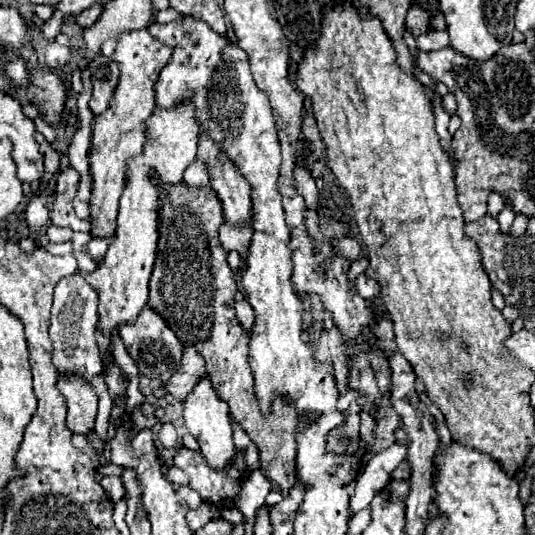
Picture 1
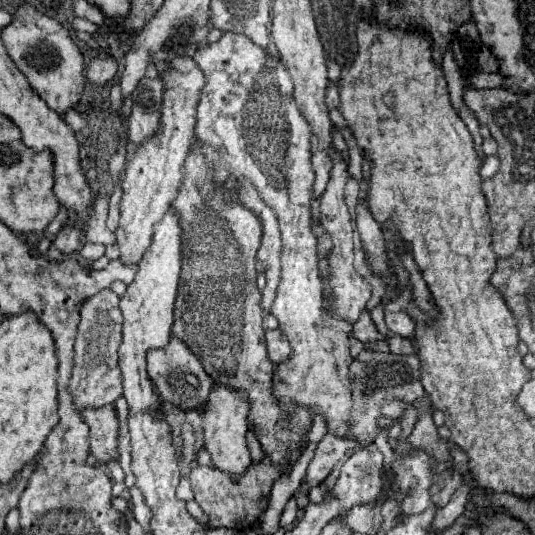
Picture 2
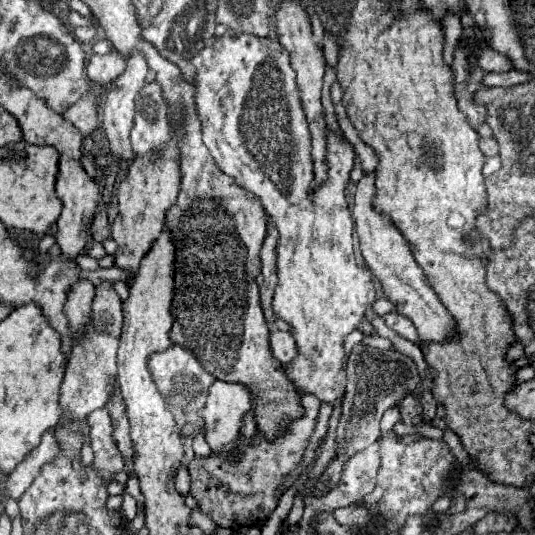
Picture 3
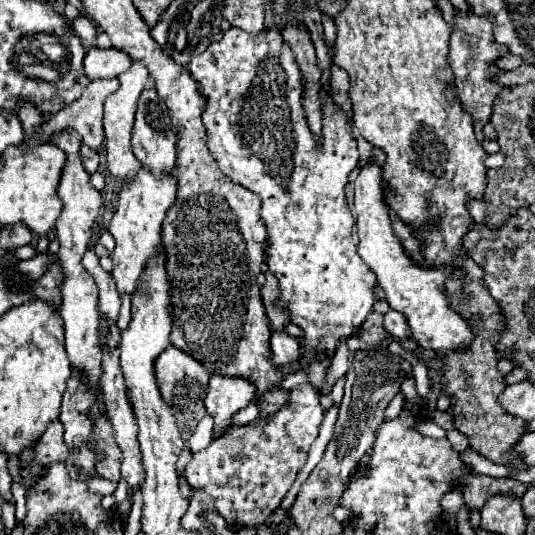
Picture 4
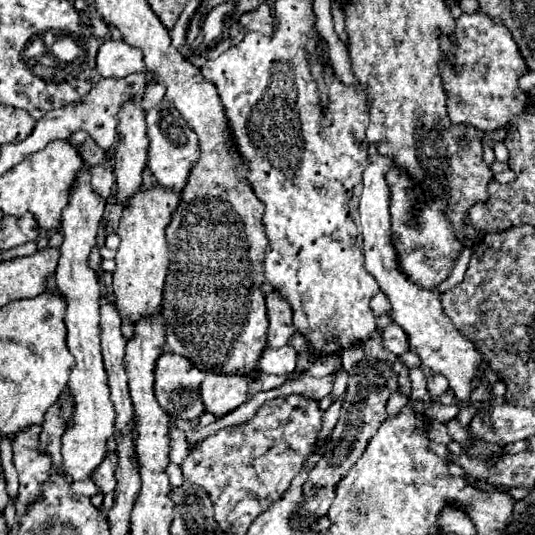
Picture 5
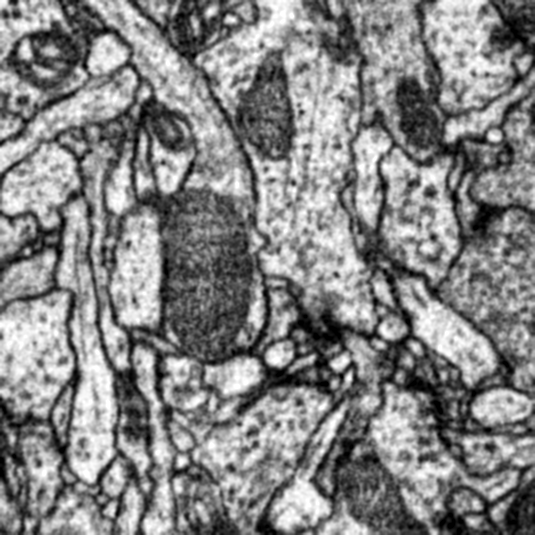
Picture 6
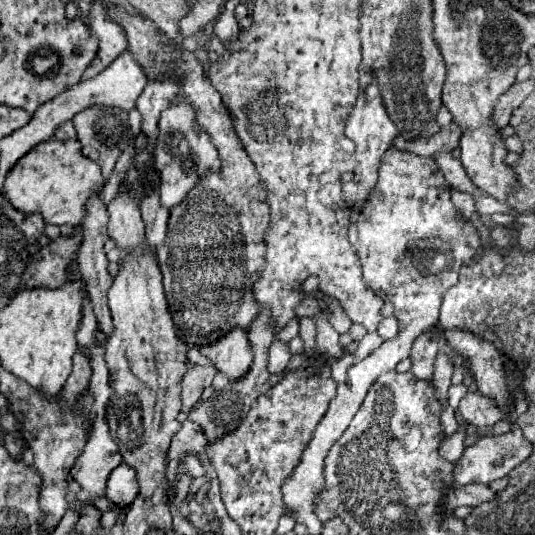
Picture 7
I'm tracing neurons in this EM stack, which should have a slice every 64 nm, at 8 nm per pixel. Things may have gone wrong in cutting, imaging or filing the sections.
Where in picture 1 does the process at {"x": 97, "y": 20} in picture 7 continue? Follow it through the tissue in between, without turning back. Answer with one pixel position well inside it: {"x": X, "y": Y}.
{"x": 57, "y": 56}

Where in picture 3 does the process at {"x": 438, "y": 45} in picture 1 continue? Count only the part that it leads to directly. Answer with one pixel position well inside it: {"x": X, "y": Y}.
{"x": 513, "y": 78}

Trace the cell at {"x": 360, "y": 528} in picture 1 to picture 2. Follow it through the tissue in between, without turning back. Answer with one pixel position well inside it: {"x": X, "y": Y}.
{"x": 410, "y": 529}

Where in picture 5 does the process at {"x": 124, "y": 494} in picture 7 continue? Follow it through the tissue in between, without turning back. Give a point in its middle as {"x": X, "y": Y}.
{"x": 105, "y": 478}

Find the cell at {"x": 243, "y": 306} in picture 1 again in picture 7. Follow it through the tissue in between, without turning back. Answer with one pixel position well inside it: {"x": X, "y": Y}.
{"x": 280, "y": 354}

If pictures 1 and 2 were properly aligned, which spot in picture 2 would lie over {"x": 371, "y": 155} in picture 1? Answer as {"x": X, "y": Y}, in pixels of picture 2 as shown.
{"x": 407, "y": 192}

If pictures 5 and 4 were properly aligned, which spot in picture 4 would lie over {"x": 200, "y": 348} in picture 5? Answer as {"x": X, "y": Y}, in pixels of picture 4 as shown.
{"x": 201, "y": 343}

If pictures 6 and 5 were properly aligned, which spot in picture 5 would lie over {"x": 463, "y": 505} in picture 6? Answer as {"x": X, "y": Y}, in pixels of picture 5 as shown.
{"x": 454, "y": 522}

